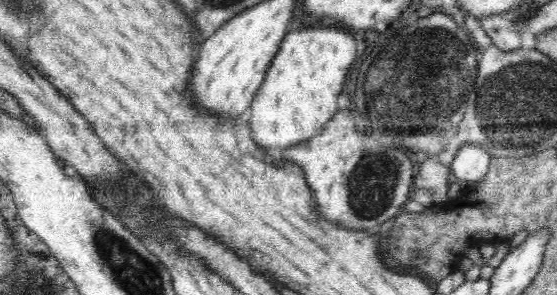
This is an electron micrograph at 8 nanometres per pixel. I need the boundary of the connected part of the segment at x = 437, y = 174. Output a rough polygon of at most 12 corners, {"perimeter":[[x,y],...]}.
{"perimeter":[[437,159],[417,163],[413,190],[431,190],[447,200],[451,166]]}

